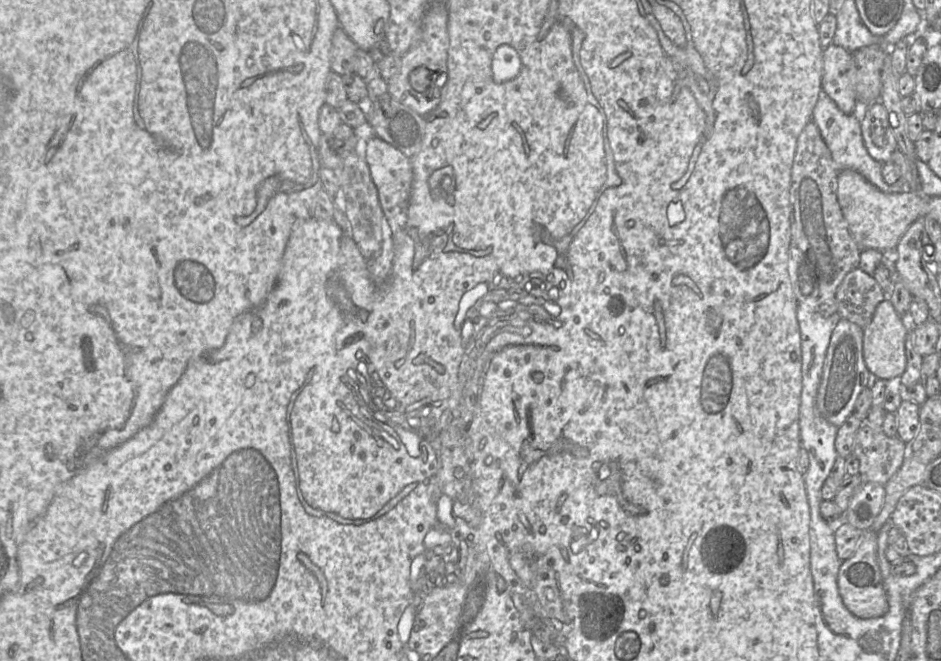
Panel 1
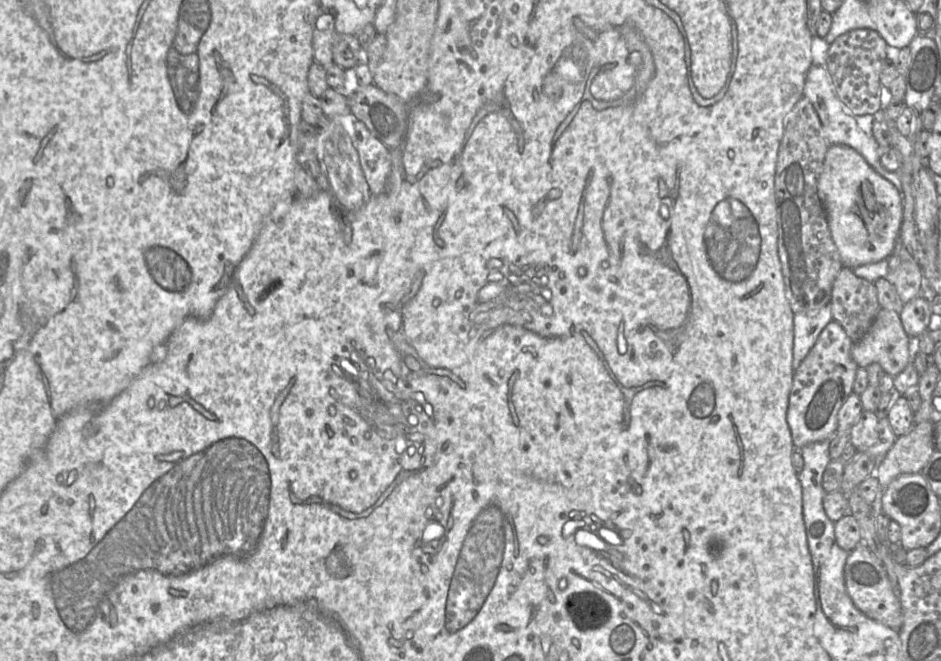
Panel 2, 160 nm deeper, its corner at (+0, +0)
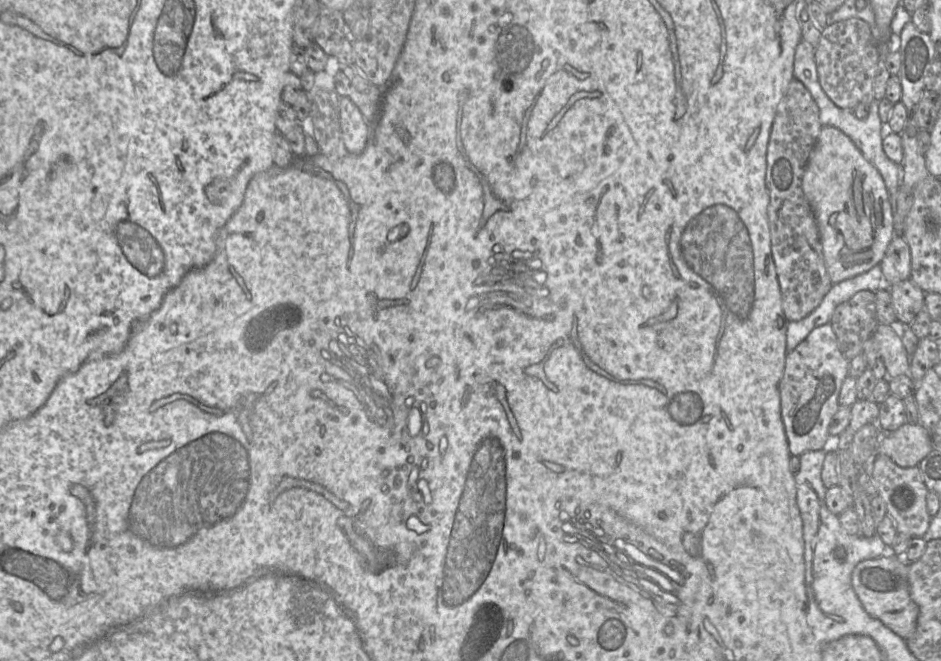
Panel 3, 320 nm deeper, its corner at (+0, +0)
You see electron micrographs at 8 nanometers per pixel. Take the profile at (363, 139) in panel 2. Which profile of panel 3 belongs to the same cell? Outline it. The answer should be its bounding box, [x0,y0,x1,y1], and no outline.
[338,96,372,155]

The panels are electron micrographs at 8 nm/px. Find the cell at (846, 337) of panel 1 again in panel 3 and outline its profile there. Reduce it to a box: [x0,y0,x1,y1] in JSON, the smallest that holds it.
[780,323,849,456]

